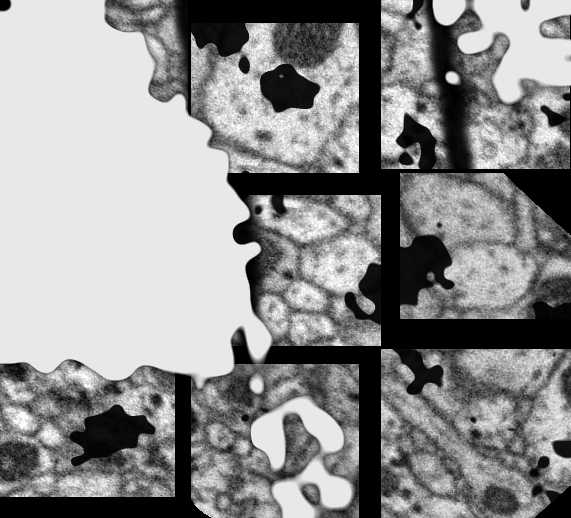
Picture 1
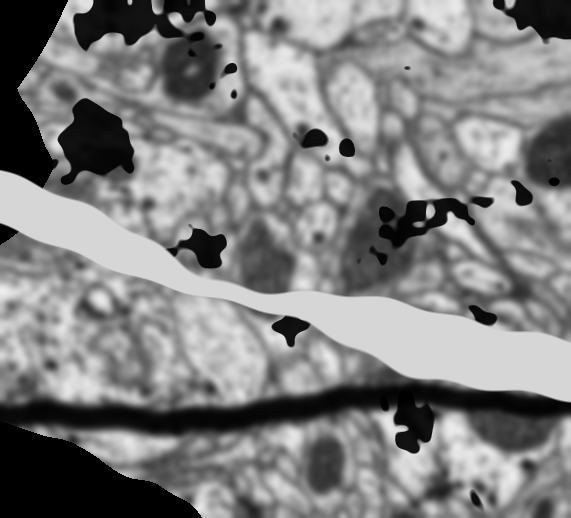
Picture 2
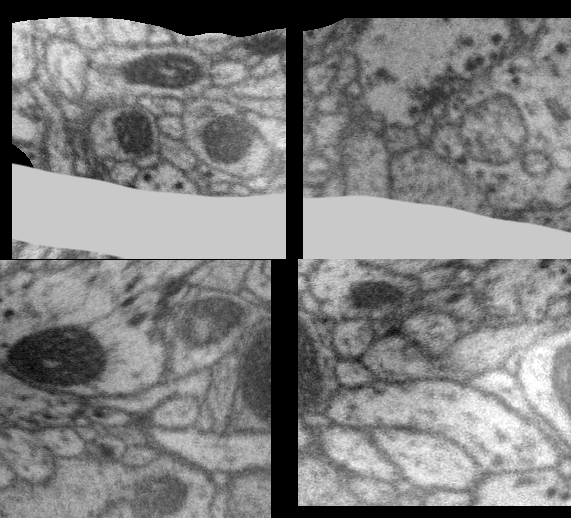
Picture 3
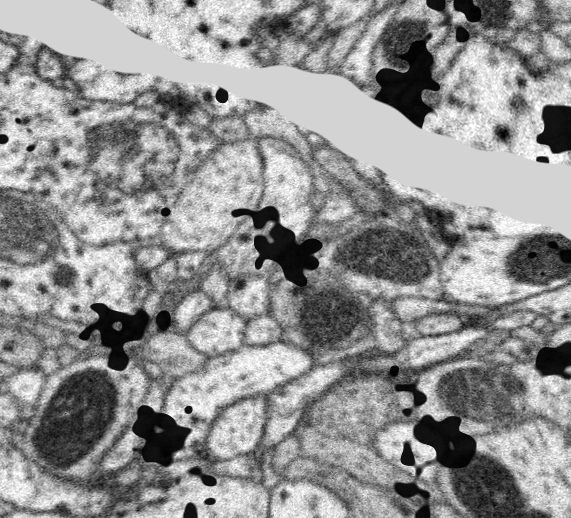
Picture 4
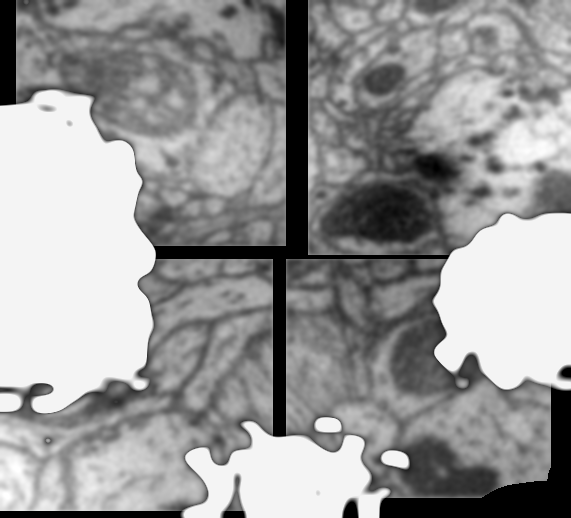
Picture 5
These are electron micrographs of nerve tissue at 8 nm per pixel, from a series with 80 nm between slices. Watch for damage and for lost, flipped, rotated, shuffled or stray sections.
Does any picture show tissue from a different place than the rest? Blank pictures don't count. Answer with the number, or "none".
none

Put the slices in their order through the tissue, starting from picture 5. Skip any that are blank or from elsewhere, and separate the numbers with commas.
5, 4, 3, 2, 1

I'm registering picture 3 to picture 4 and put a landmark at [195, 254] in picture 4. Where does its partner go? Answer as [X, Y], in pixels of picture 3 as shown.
[426, 274]

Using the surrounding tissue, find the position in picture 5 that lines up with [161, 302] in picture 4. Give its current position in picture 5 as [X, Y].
[178, 233]

